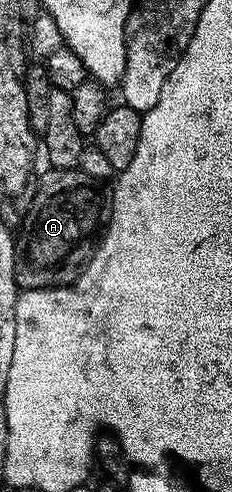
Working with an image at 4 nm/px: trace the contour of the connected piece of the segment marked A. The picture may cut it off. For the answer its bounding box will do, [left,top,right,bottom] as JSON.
[16,167,106,290]

